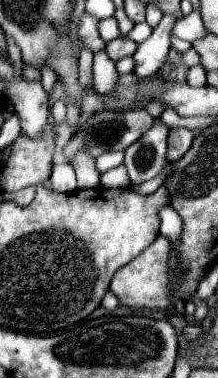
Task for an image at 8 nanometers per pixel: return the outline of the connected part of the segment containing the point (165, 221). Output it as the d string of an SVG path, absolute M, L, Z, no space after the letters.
M164 206L160 208L160 232L166 236L166 238L172 238L176 240L180 236L180 228L182 228L182 220L180 216L170 208L170 206Z

